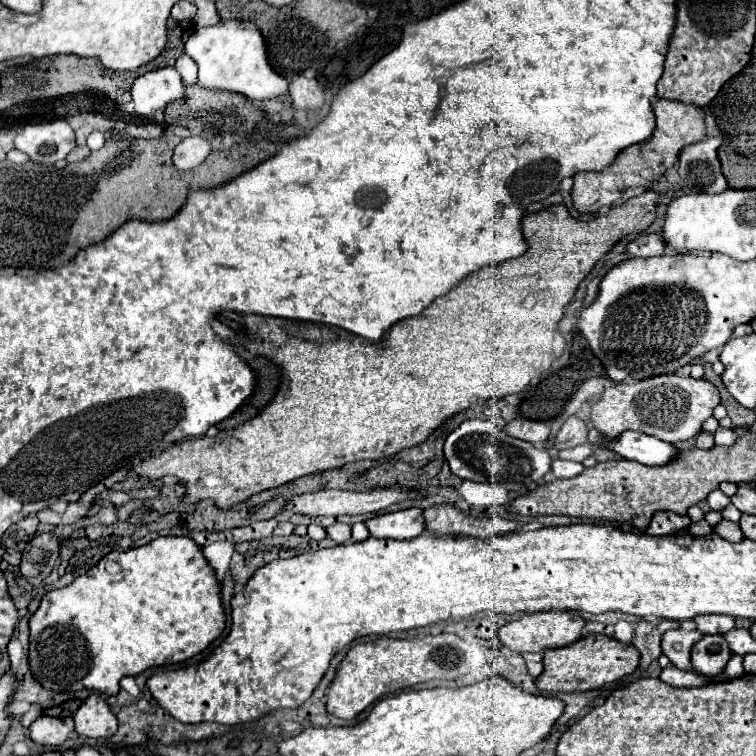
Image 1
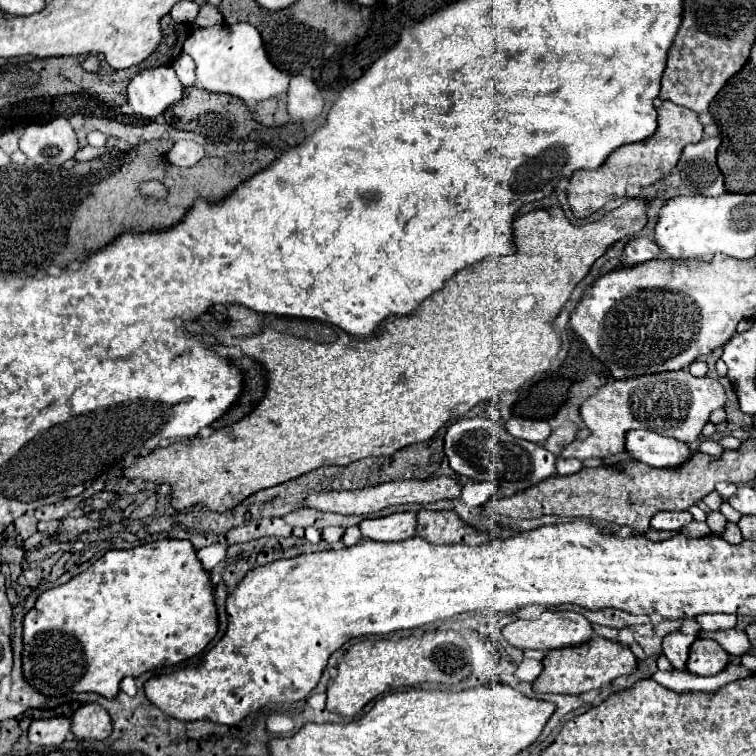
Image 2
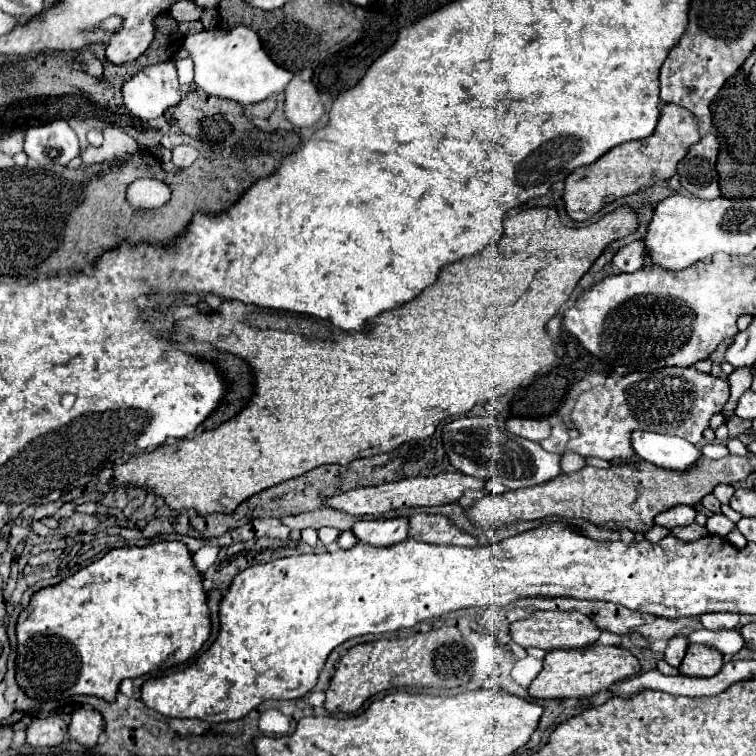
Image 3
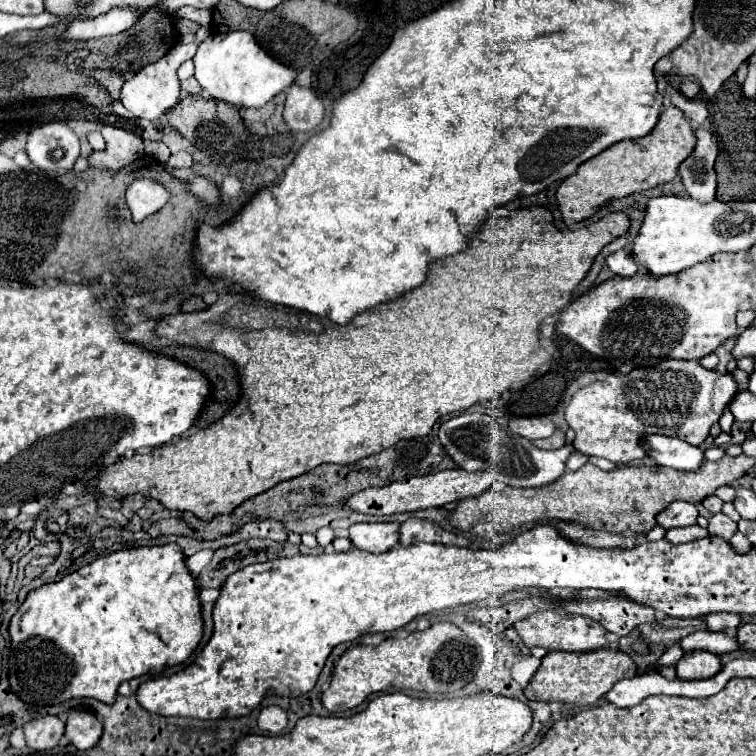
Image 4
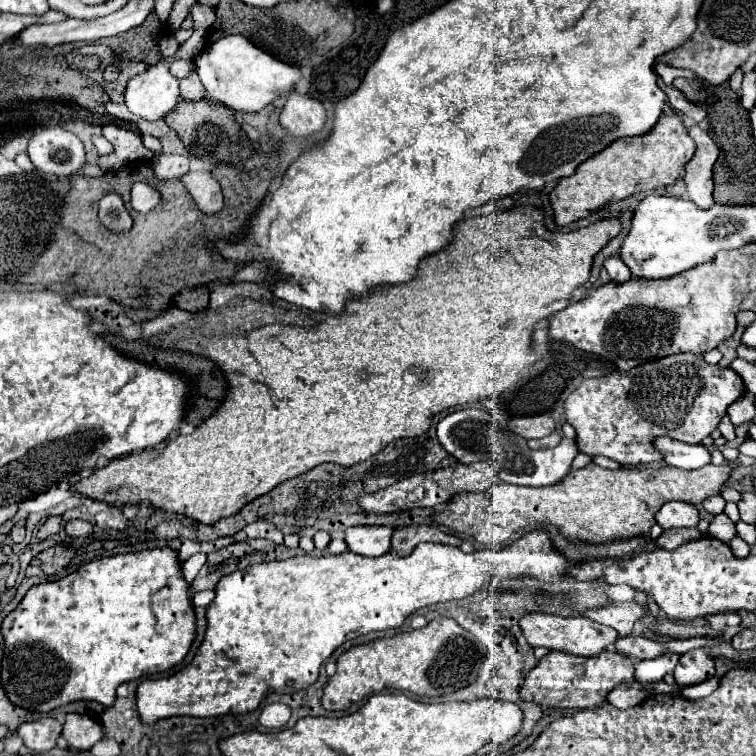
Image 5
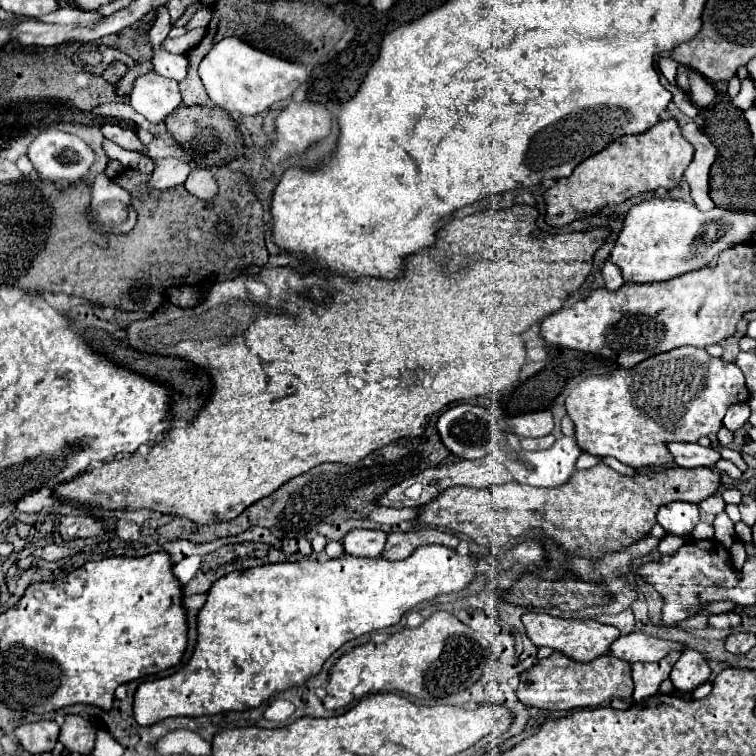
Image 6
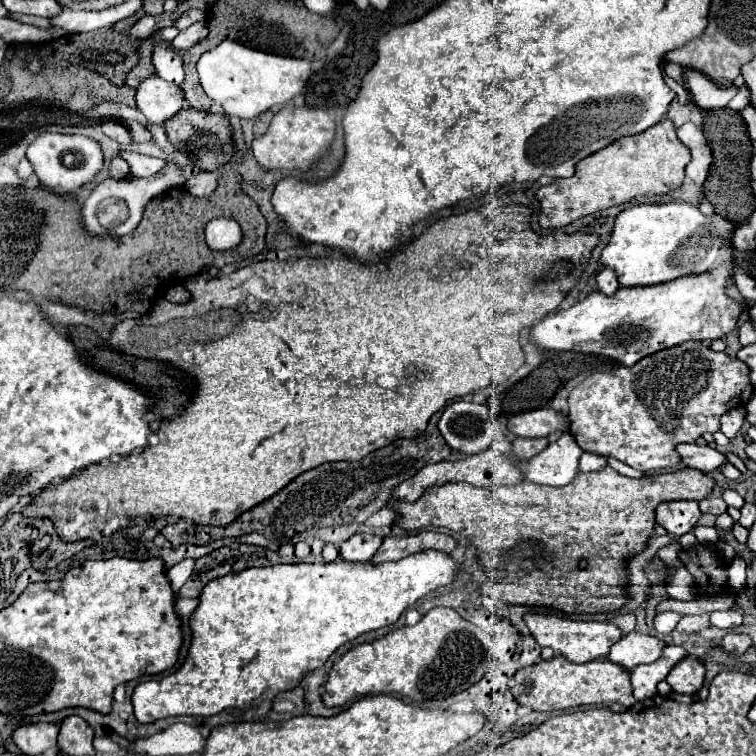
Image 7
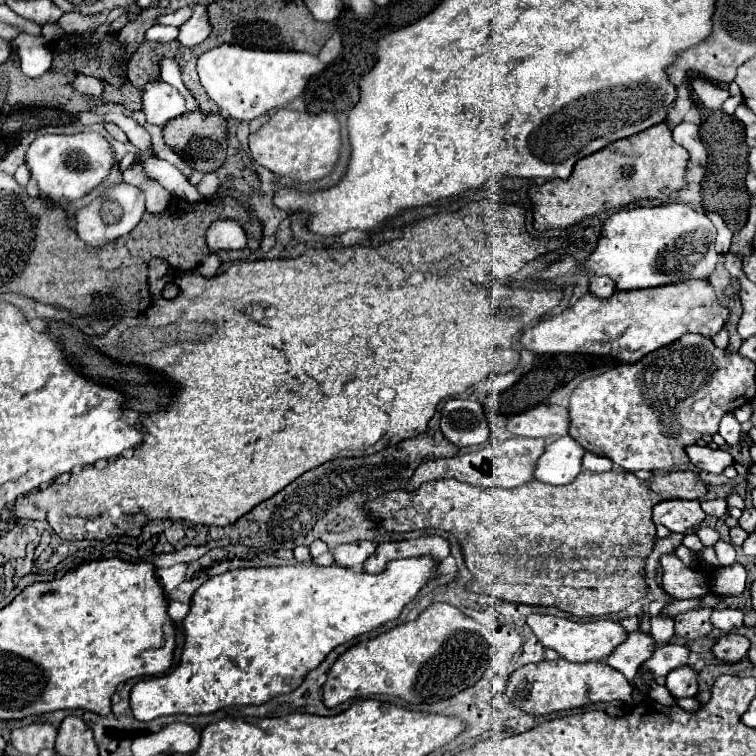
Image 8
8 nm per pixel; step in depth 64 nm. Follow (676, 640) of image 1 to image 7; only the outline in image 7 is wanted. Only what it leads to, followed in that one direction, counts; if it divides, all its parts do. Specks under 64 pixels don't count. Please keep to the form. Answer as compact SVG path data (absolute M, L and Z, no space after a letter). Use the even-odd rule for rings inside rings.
M668 646L664 648L662 656L652 664L640 664L632 670L632 686L634 686L634 698L646 700L656 694L658 682L666 680L674 664L680 662L688 652L680 646Z

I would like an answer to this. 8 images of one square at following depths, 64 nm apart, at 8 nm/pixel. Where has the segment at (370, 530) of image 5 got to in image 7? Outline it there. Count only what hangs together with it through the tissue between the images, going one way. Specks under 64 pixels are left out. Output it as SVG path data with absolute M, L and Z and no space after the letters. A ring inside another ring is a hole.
M354 534L340 546L340 556L350 562L368 562L378 552L382 540L376 534Z

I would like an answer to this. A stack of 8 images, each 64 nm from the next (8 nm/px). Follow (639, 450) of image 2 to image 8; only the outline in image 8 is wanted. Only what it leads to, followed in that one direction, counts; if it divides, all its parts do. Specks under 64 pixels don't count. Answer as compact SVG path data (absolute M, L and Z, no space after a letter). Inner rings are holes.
M690 444L684 450L686 450L688 458L690 458L690 464L696 466L698 470L704 470L704 472L722 474L722 470L734 462L732 454L726 452L726 450L720 450L720 448Z

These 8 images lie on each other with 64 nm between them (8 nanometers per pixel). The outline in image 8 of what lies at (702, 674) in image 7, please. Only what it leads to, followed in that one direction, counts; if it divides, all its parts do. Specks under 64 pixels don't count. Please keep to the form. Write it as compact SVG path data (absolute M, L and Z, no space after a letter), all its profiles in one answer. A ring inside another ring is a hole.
M686 664L684 668L674 668L666 676L666 688L674 698L682 696L696 696L698 694L698 672Z

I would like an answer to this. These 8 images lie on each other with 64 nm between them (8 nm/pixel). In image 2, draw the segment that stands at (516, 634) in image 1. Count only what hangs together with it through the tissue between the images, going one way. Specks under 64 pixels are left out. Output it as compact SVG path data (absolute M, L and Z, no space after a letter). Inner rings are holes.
M544 610L542 616L538 616L536 620L514 620L508 626L504 626L502 630L504 640L508 644L512 644L518 650L554 650L554 648L566 648L566 646L576 646L586 642L592 636L592 626L590 622L578 614L578 612L570 612L570 610Z

